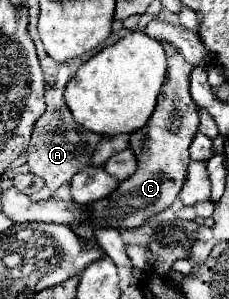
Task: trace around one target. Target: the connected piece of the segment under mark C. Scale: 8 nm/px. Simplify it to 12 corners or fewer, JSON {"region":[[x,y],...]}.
{"region":[[169,65],[149,123],[131,135],[137,171],[91,205],[95,227],[135,229],[179,195],[199,111],[189,65]]}

